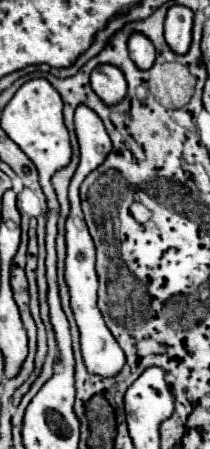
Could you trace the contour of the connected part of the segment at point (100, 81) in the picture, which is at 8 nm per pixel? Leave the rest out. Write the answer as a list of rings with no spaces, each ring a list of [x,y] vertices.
[[[101,64],[91,72],[91,88],[105,104],[119,104],[127,94],[123,72],[111,64]]]

